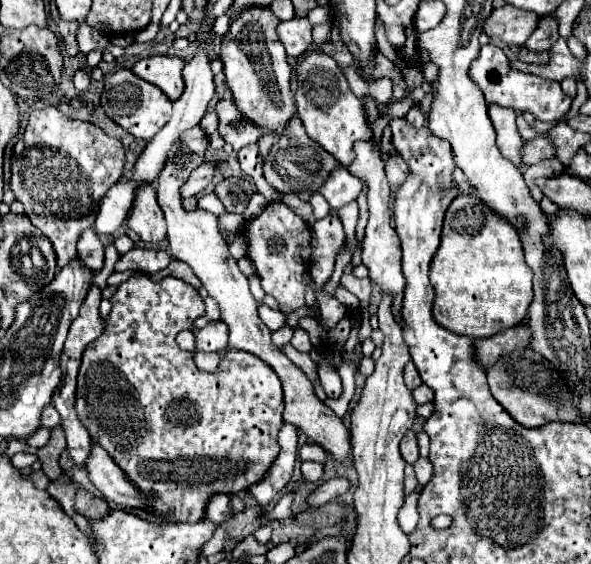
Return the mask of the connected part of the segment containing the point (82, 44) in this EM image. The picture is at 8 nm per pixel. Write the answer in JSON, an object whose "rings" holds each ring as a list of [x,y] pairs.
{"rings":[[[86,23],[80,25],[80,33],[78,33],[80,53],[88,55],[90,51],[106,51],[108,45],[110,45],[110,35],[98,33],[96,29],[90,29]]]}

